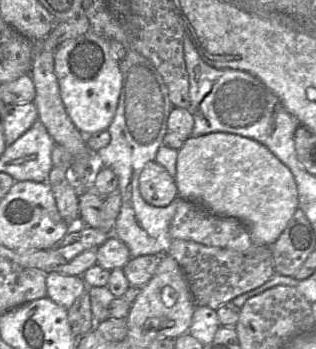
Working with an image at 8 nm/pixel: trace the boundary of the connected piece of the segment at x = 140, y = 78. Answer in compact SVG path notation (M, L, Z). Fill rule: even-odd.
M127 50L119 65L122 87L115 115L107 129L110 142L93 154L97 165L111 168L118 178L117 190L121 194L121 207L115 219L113 234L127 245L131 258L165 254L172 241L169 228L179 195L166 207L152 206L140 194L139 176L144 165L155 160L158 149L162 146L163 138L168 132L168 117L174 105L169 99L163 78L150 60L136 51Z

